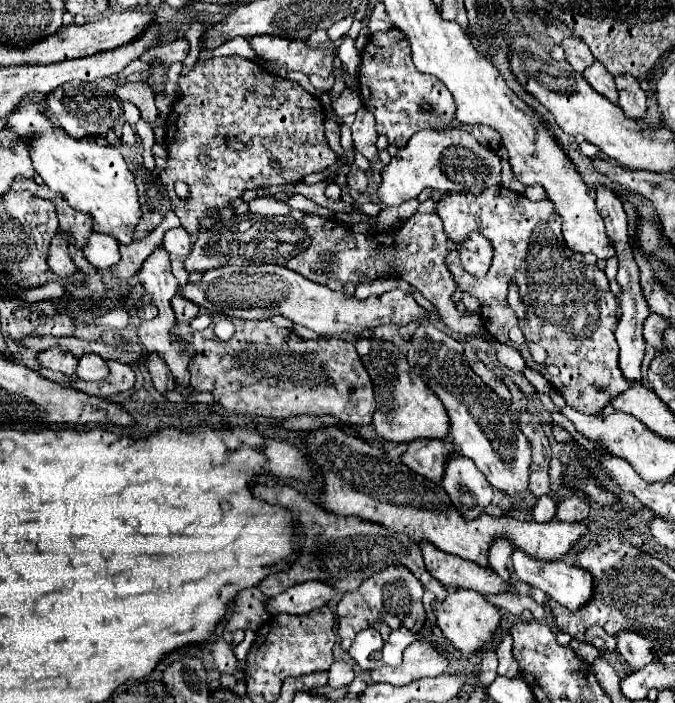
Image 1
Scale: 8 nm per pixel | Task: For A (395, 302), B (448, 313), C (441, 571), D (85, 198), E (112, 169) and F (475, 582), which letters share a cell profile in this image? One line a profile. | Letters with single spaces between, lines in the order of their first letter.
A
B
C F
D E

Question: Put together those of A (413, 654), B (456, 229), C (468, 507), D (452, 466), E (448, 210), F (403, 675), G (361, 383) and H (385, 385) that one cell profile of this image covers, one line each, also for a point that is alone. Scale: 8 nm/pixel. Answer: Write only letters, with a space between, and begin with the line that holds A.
A F
B E
C D
G
H

